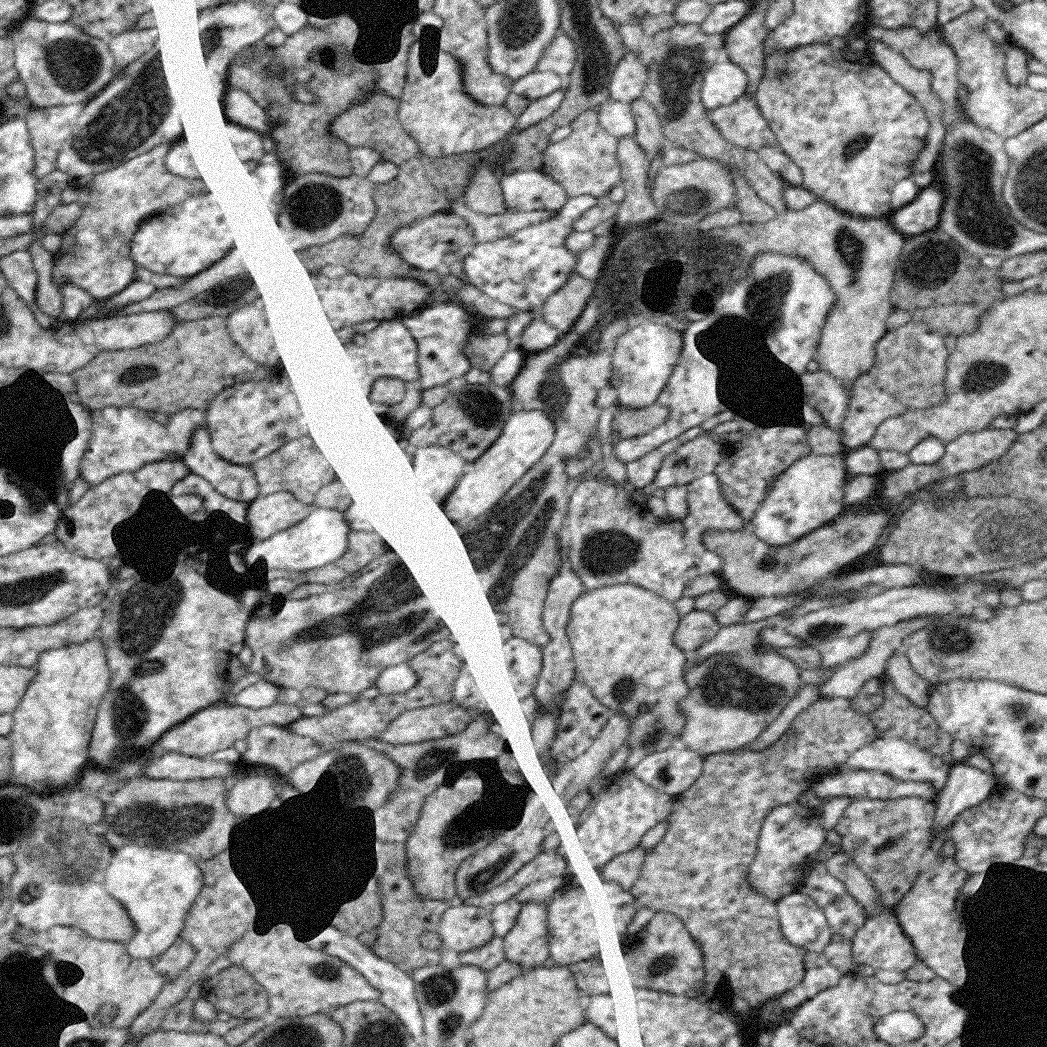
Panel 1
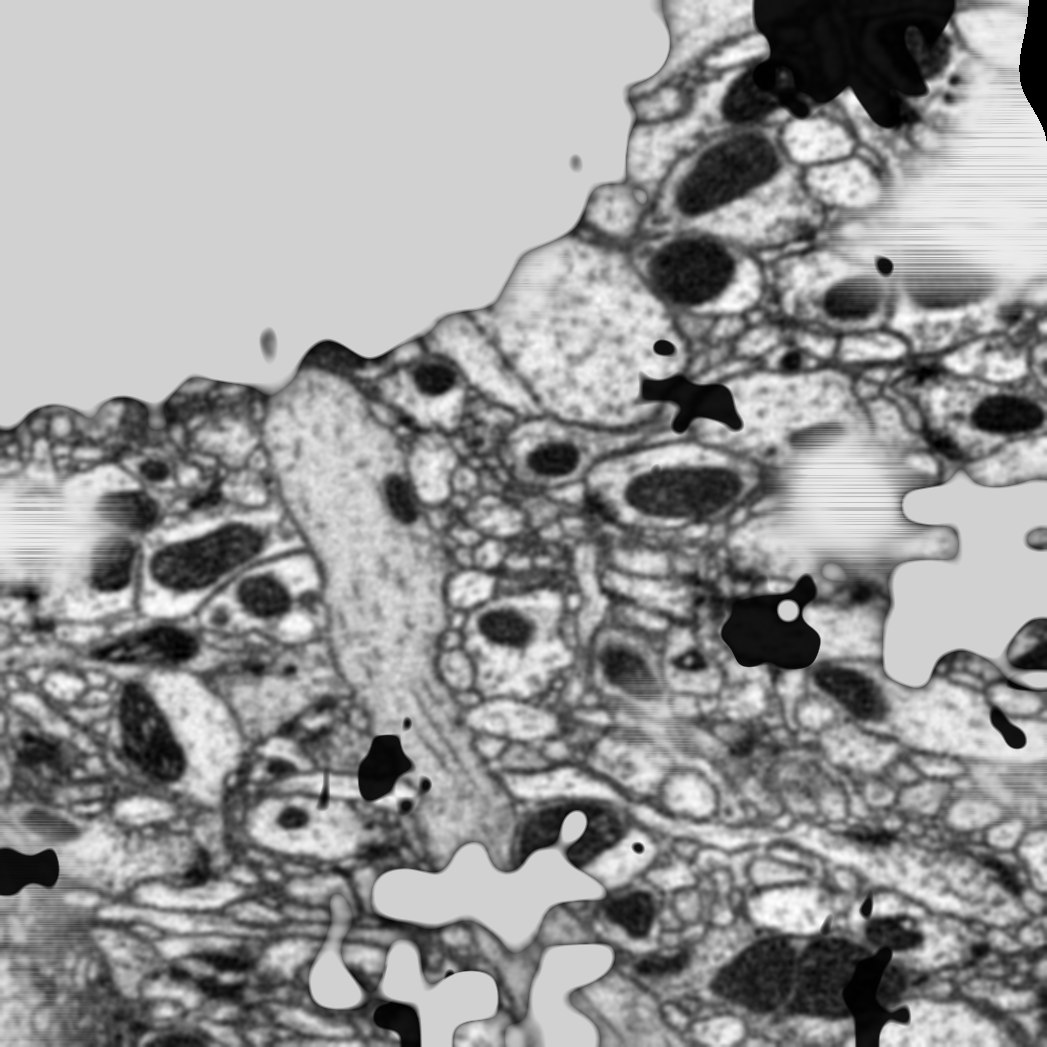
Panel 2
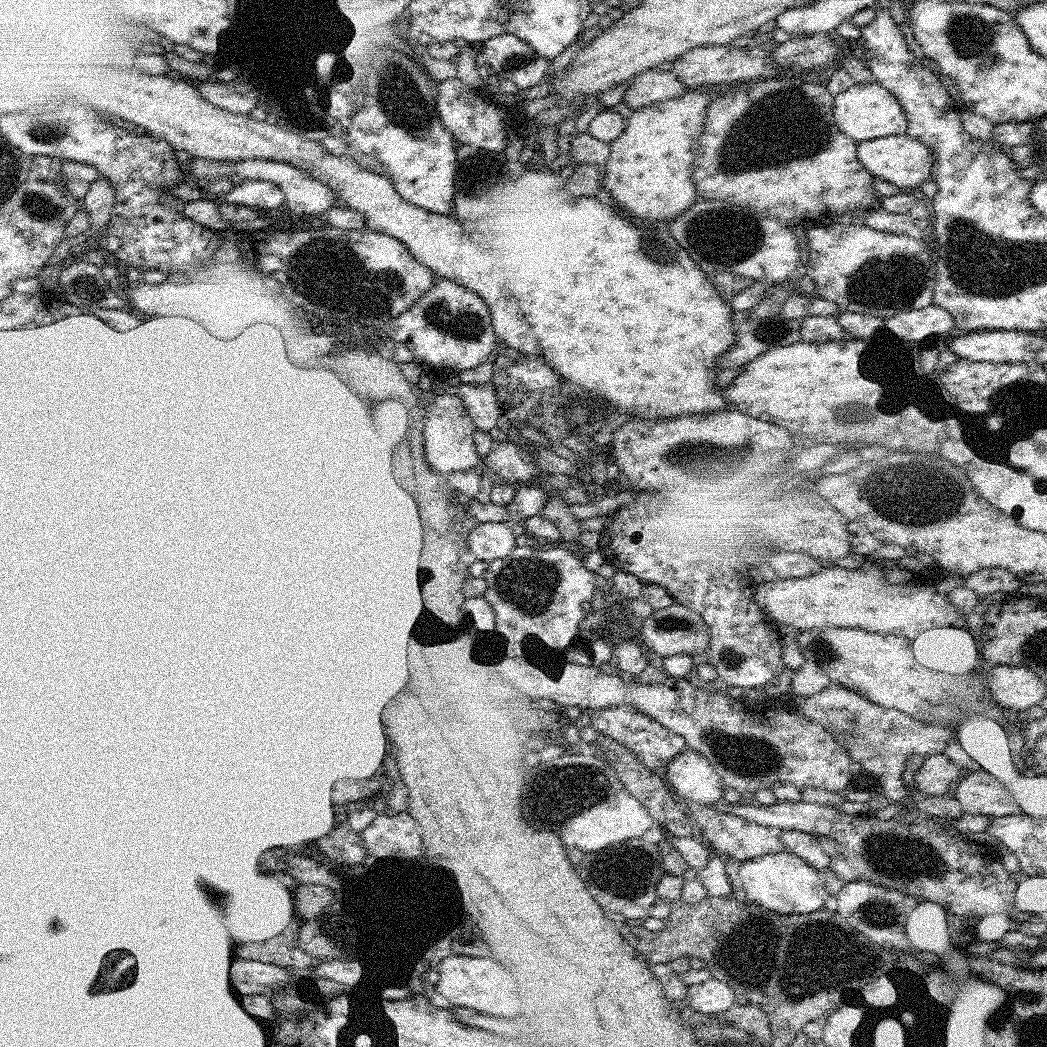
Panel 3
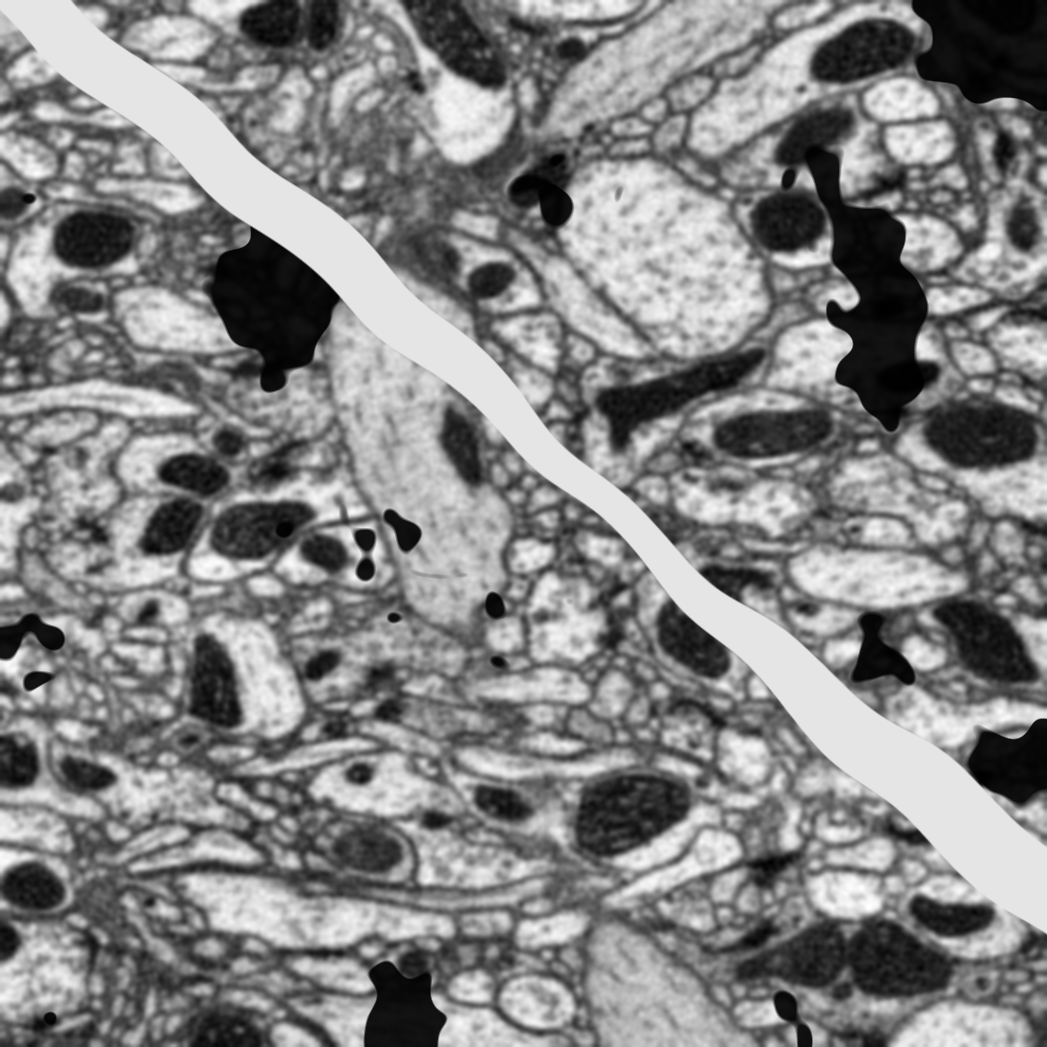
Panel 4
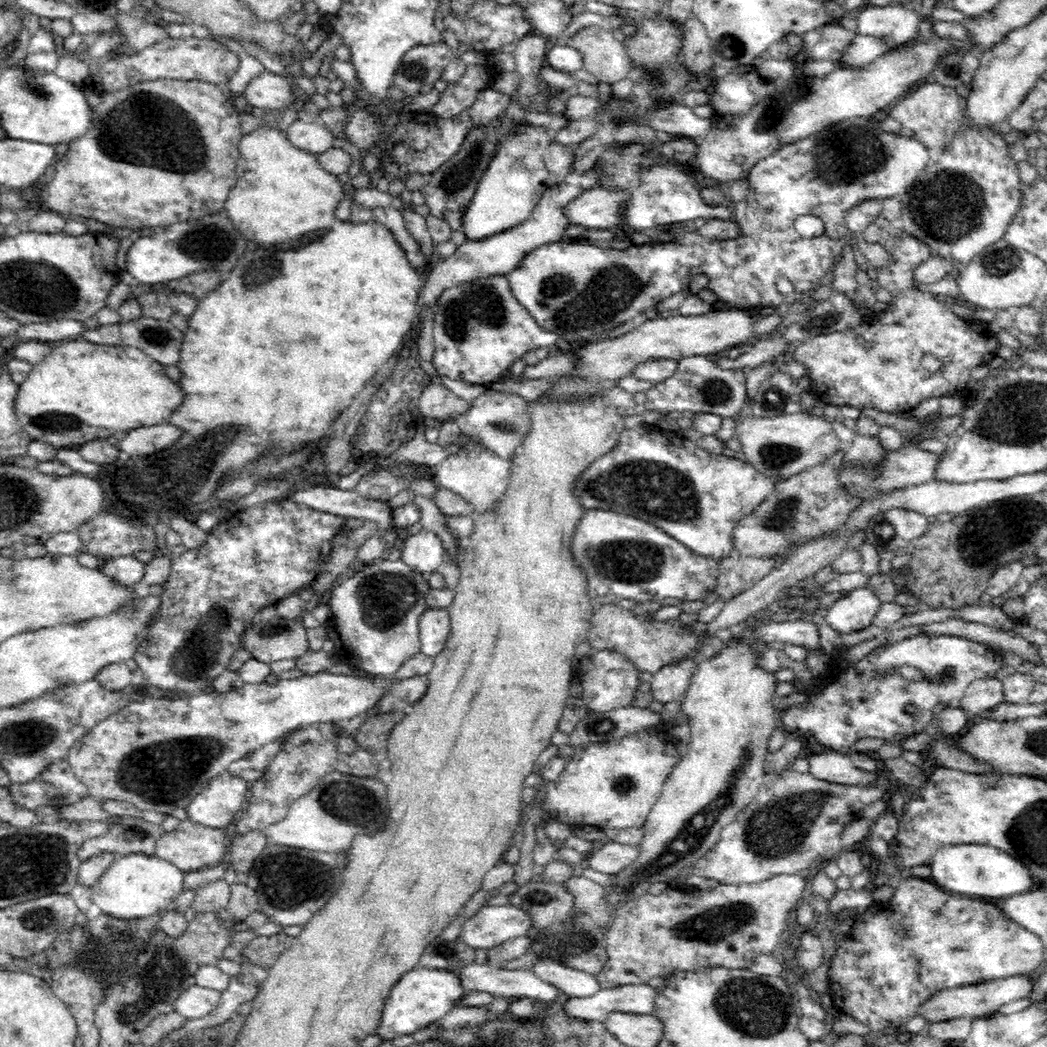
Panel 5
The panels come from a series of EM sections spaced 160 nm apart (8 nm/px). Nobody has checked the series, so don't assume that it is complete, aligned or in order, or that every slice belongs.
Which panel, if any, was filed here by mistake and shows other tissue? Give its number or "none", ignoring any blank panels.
1

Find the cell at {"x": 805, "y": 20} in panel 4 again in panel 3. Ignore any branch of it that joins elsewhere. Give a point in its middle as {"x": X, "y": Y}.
{"x": 822, "y": 15}

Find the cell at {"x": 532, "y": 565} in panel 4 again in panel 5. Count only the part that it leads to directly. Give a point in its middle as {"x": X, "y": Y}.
{"x": 424, "y": 553}

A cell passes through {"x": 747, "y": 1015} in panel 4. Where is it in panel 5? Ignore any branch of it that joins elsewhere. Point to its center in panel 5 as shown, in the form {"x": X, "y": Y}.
{"x": 197, "y": 1002}

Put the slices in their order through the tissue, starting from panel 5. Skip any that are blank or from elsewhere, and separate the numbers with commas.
5, 3, 2, 4

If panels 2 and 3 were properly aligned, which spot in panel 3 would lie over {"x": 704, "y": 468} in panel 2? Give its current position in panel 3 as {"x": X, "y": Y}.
{"x": 721, "y": 435}

